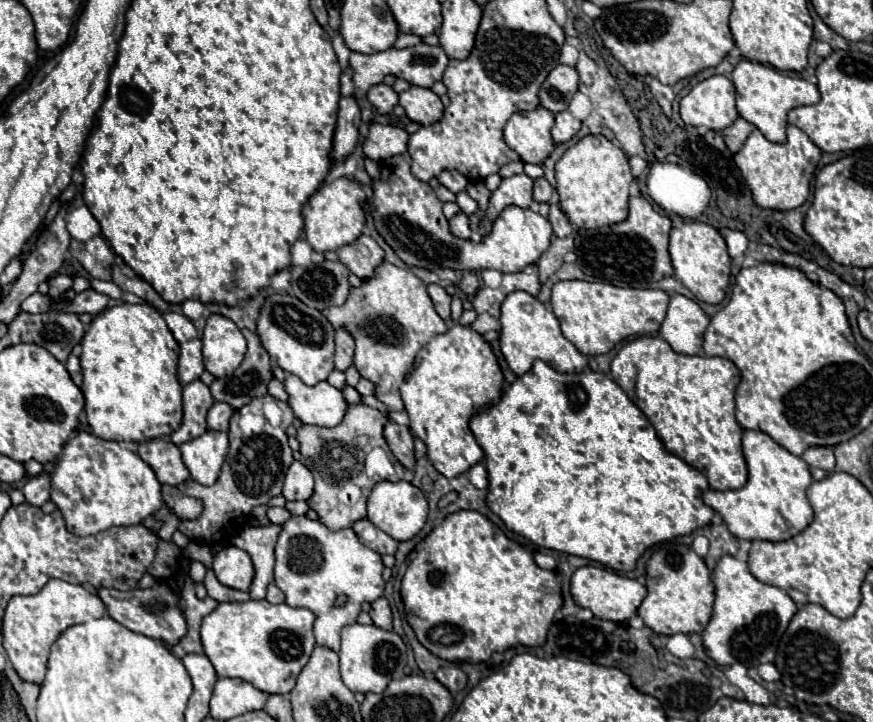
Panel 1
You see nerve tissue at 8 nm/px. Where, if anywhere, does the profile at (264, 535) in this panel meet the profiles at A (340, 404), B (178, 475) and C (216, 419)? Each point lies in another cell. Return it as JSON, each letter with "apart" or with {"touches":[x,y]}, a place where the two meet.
{"A":"apart","B":"apart","C":"apart"}

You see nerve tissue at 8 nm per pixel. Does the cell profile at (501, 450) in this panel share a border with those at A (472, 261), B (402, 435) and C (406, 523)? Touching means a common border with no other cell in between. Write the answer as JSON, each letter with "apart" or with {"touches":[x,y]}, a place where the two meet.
{"A":"apart","B":"apart","C":"apart"}

